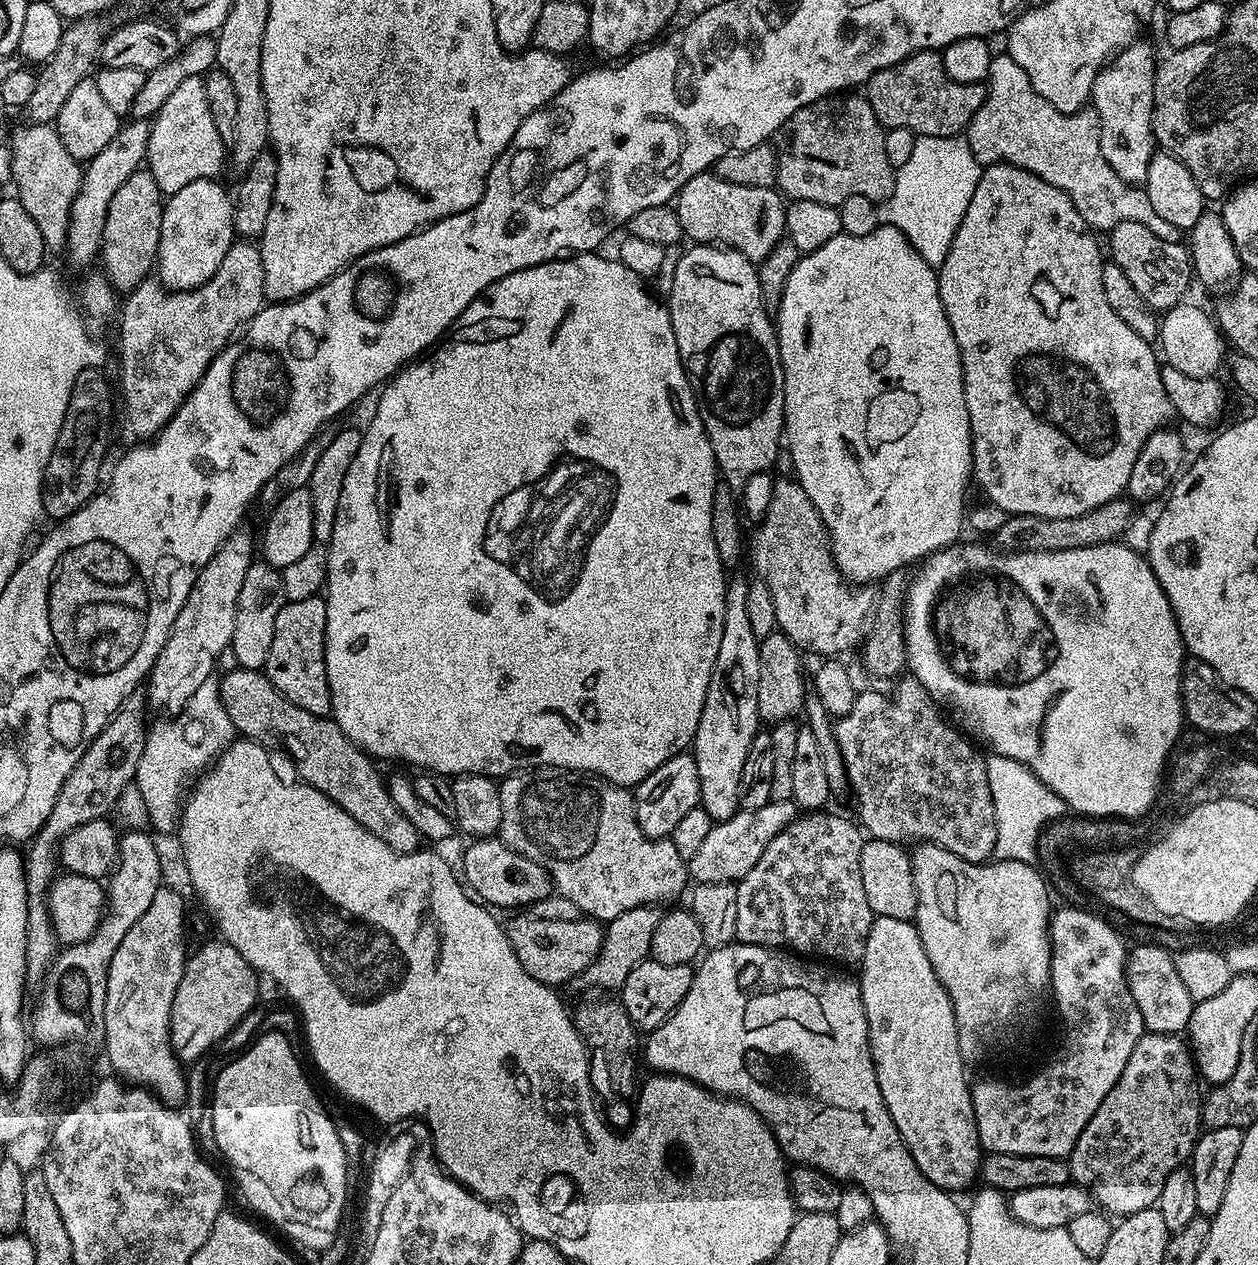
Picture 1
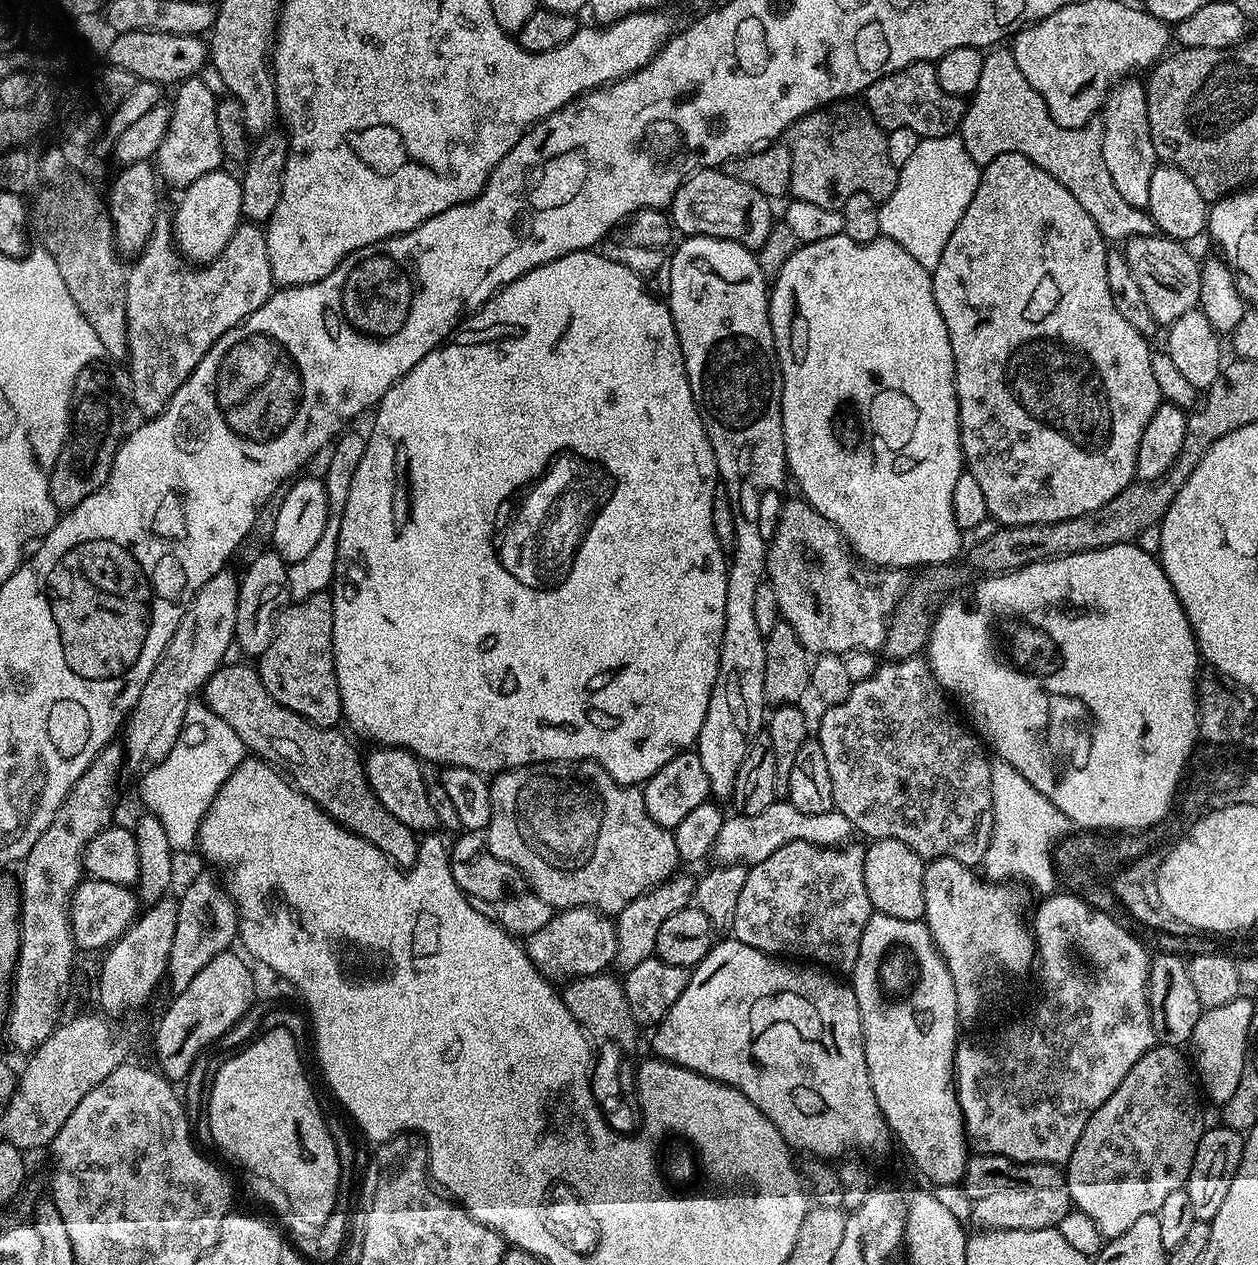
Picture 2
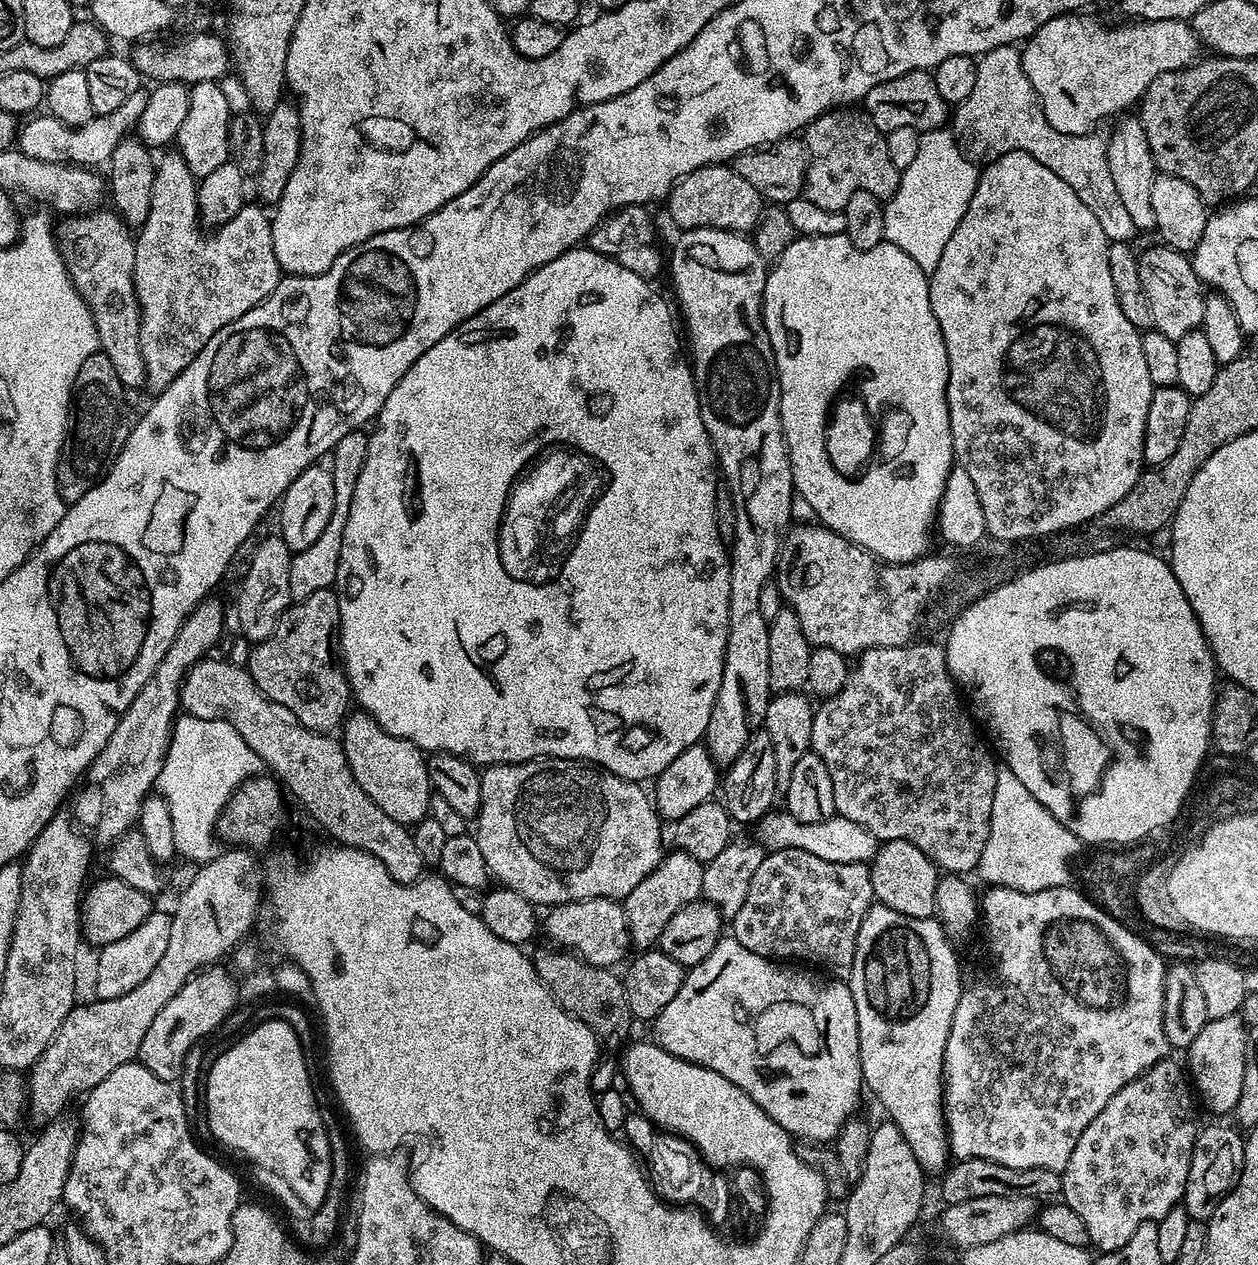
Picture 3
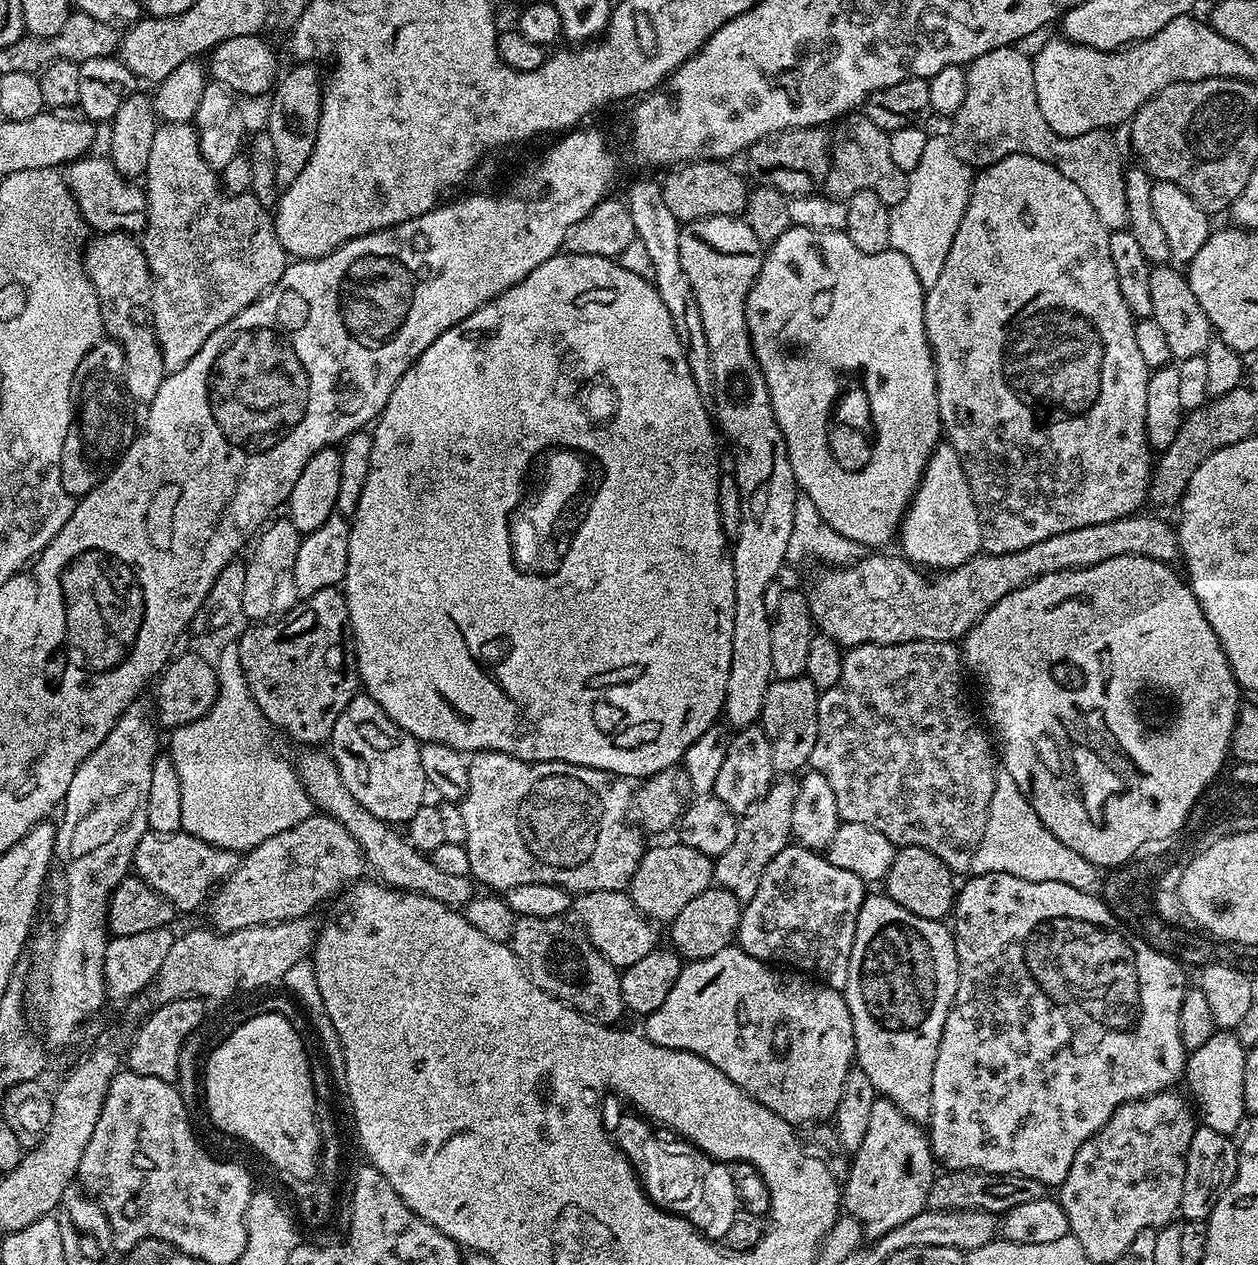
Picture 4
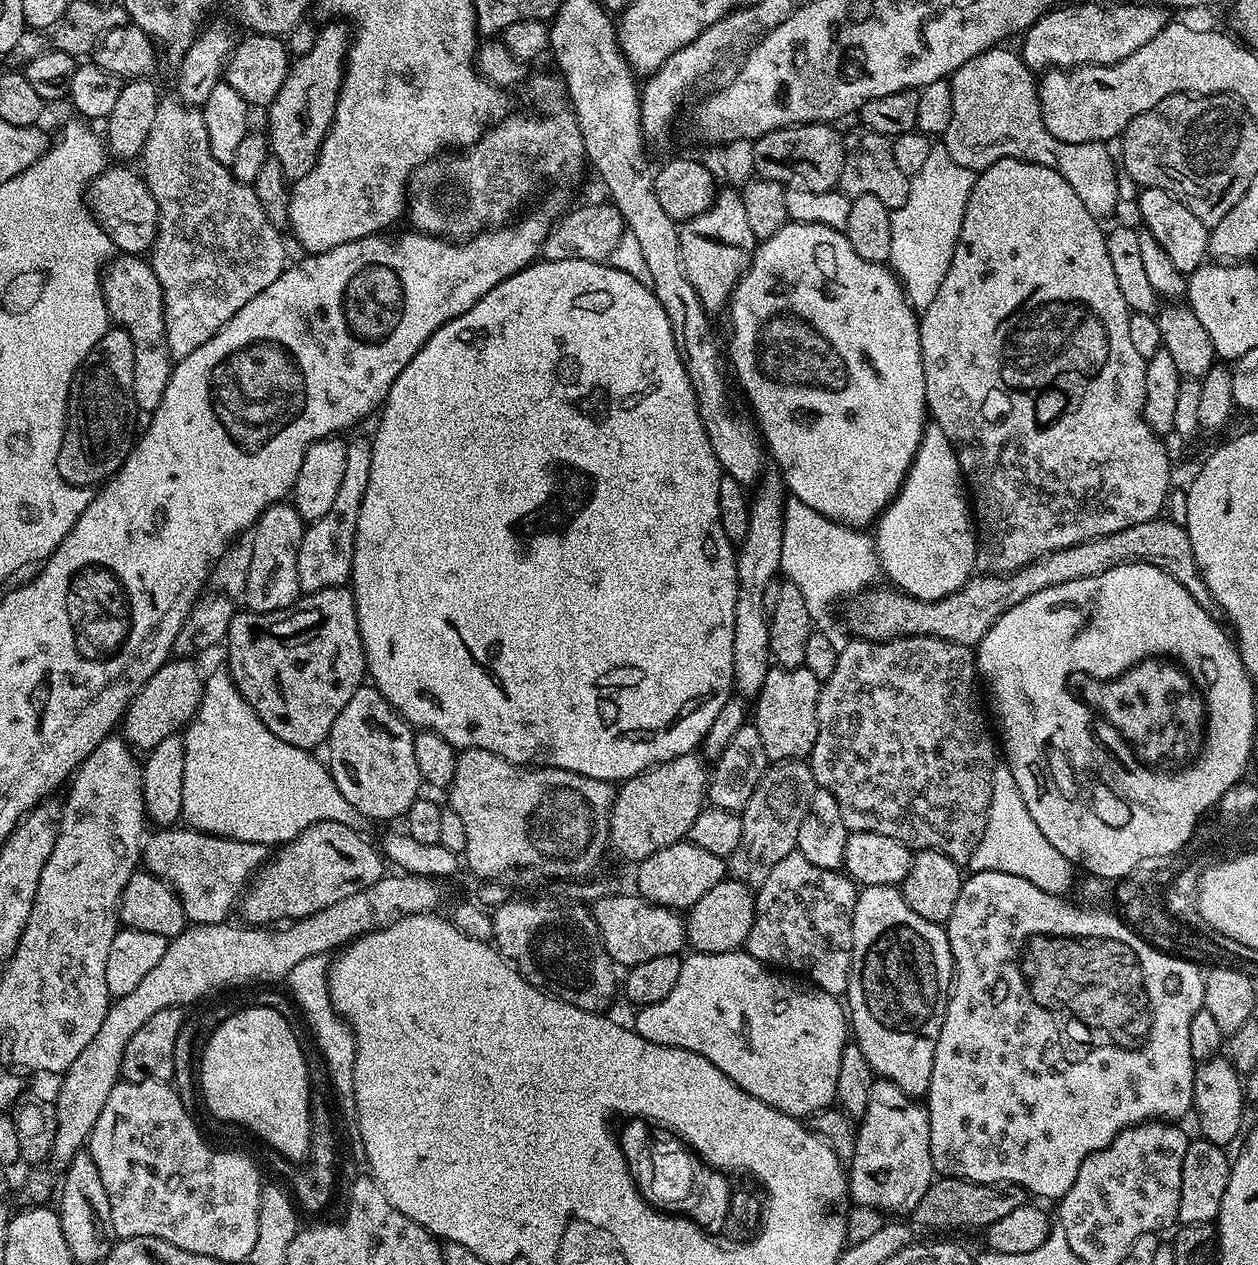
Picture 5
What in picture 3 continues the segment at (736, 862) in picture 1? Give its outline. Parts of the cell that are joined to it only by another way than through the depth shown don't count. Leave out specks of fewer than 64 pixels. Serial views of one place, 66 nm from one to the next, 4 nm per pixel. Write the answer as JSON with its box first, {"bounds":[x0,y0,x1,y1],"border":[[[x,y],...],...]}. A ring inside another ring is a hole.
{"bounds":[758,810,878,864],"border":[[[773,810],[758,821],[760,828],[759,843],[765,849],[780,852],[783,848],[806,850],[814,854],[814,858],[822,858],[822,862],[838,862],[839,864],[868,864],[876,856],[878,841],[866,826],[858,826],[858,822],[850,822],[850,818],[831,816],[828,820],[814,823],[798,822],[787,810]]]}

